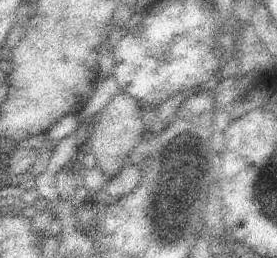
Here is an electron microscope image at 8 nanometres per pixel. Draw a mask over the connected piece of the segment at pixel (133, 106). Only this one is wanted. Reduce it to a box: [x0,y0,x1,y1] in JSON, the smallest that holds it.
[86,91,146,181]

